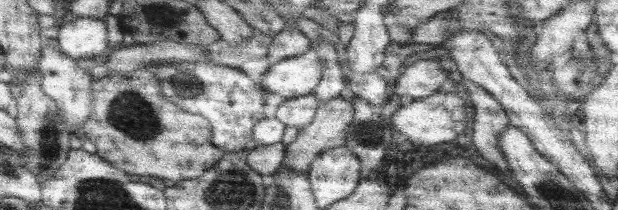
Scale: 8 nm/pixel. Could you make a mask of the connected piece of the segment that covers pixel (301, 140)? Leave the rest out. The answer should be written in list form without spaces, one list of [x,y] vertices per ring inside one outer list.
[[[341,96],[324,103],[318,103],[313,120],[307,126],[298,129],[297,138],[286,145],[283,165],[298,173],[306,173],[309,170],[309,165],[324,150],[337,148],[345,144],[347,127],[352,123],[353,117],[354,108],[352,102],[343,99]]]

